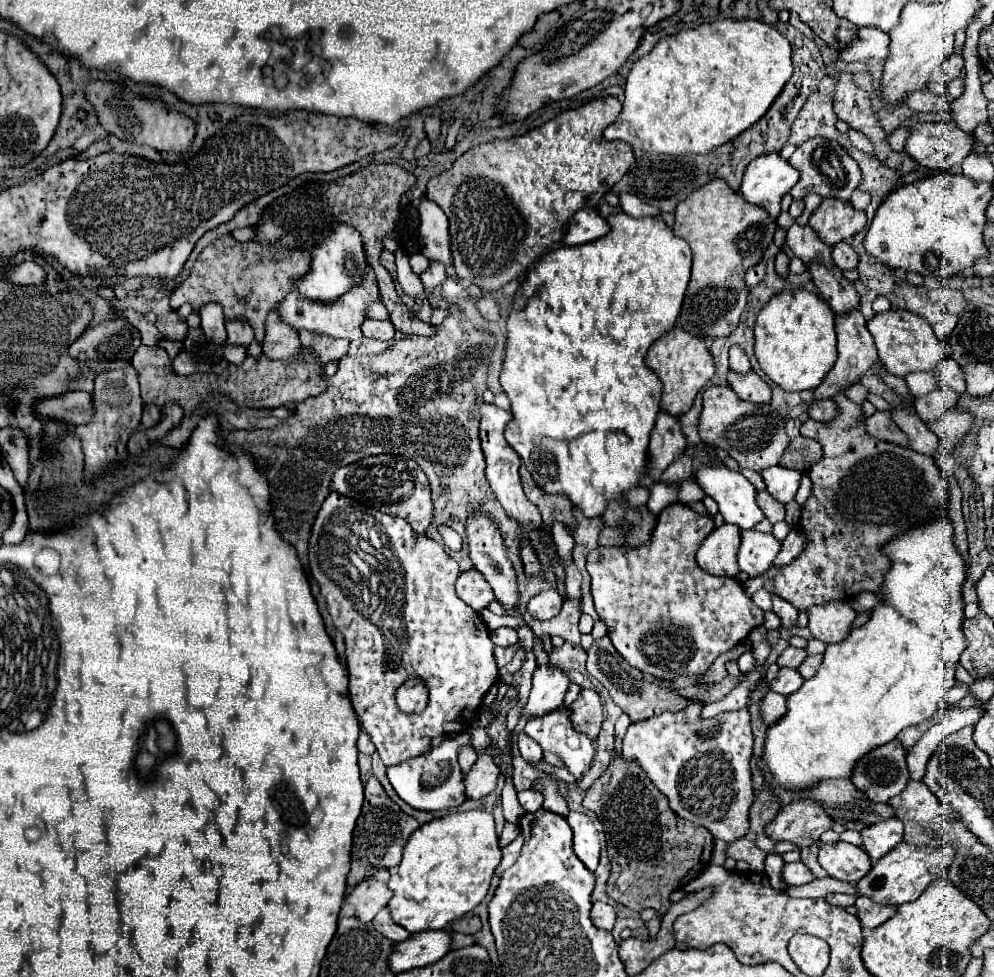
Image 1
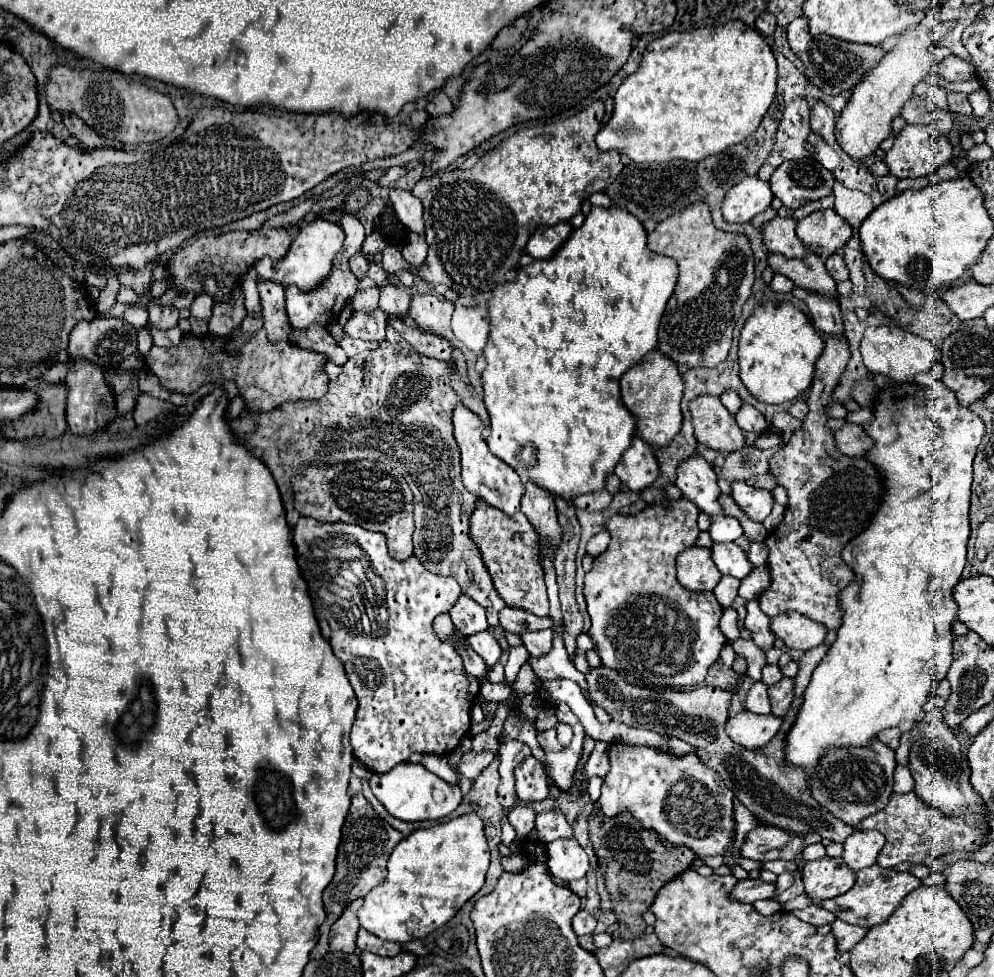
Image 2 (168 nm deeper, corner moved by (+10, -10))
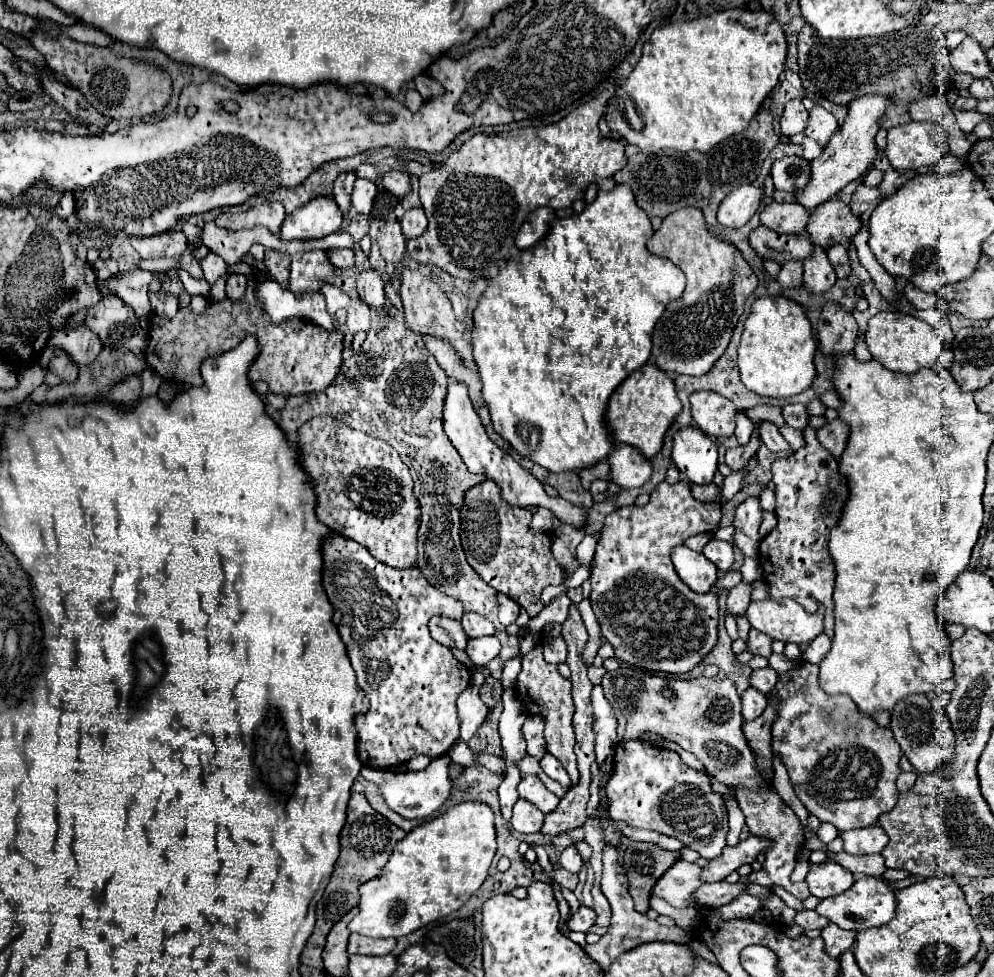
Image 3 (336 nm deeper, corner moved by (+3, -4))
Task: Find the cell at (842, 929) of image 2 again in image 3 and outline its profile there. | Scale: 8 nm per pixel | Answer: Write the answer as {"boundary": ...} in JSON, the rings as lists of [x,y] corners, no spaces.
{"boundary":[[[828,924],[822,932],[820,932],[820,938],[824,940],[824,950],[826,954],[832,954],[832,958],[838,958],[842,952],[846,952],[854,938],[856,938],[856,932],[852,930],[844,930],[844,928],[838,928],[836,924]]]}

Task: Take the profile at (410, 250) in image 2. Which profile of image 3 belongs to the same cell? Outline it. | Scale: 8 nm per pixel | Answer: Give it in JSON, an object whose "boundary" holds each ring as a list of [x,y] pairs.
{"boundary":[[[422,206],[410,208],[410,210],[402,216],[400,224],[402,224],[402,232],[406,234],[406,238],[416,238],[416,236],[424,234],[424,230],[426,230],[426,226],[428,226],[428,220],[426,220],[426,216],[424,216]]]}

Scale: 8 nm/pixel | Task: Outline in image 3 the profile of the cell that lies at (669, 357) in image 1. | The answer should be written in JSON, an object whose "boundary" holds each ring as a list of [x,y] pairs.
{"boundary":[[[646,364],[634,374],[630,374],[610,396],[606,408],[606,426],[610,430],[614,444],[628,444],[642,452],[644,458],[652,460],[660,448],[662,438],[674,420],[674,416],[682,410],[682,404],[676,396],[674,382],[668,374],[656,368],[656,364]]]}

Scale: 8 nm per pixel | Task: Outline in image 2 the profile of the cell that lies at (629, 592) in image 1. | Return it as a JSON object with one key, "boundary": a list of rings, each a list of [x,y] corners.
{"boundary":[[[685,498],[671,502],[669,510],[661,508],[659,504],[649,504],[639,514],[613,516],[607,522],[611,544],[593,560],[591,572],[585,574],[585,602],[591,616],[589,636],[595,644],[595,652],[599,654],[603,666],[617,670],[645,686],[689,688],[703,684],[711,664],[719,658],[723,646],[727,644],[727,638],[719,628],[723,608],[715,594],[689,592],[675,578],[675,558],[697,542],[697,516],[699,510]]]}

